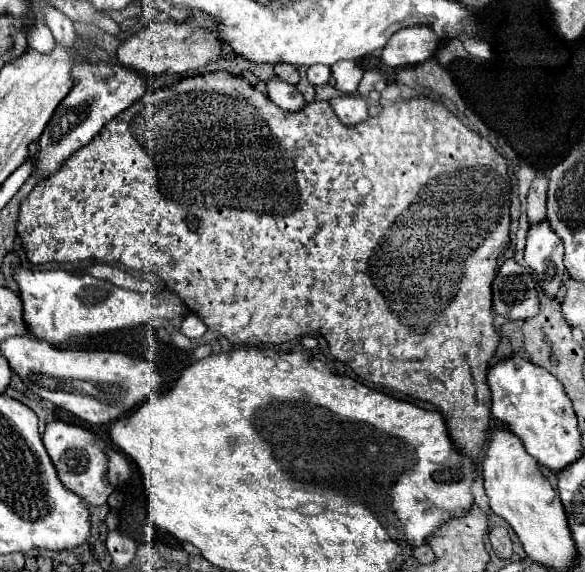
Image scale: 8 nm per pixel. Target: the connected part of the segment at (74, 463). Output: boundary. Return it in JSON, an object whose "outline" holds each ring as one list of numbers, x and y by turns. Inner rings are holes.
{"outline":[[53,420,47,424,43,434,43,444,51,456,51,462,57,470,57,476,65,488,81,496,91,506,103,506,107,504,107,498,111,496,111,484,103,476,103,454,107,454,107,442,93,434,91,430,85,430,81,426,65,424,61,420]]}

